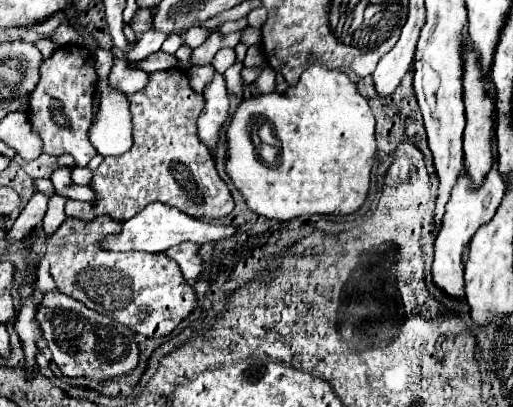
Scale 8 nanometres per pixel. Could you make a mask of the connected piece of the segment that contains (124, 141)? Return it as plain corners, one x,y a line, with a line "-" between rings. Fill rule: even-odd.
107,79
99,81
99,93
99,113
89,129
91,143
103,157
125,153
131,147
131,113
127,97
113,91
107,85

